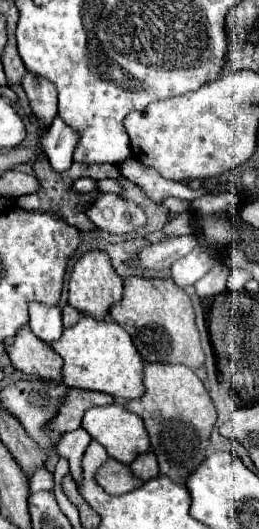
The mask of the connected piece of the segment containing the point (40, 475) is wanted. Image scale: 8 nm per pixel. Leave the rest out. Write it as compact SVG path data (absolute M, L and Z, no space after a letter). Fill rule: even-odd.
M40 467L30 479L30 491L54 491L54 477L44 467Z

